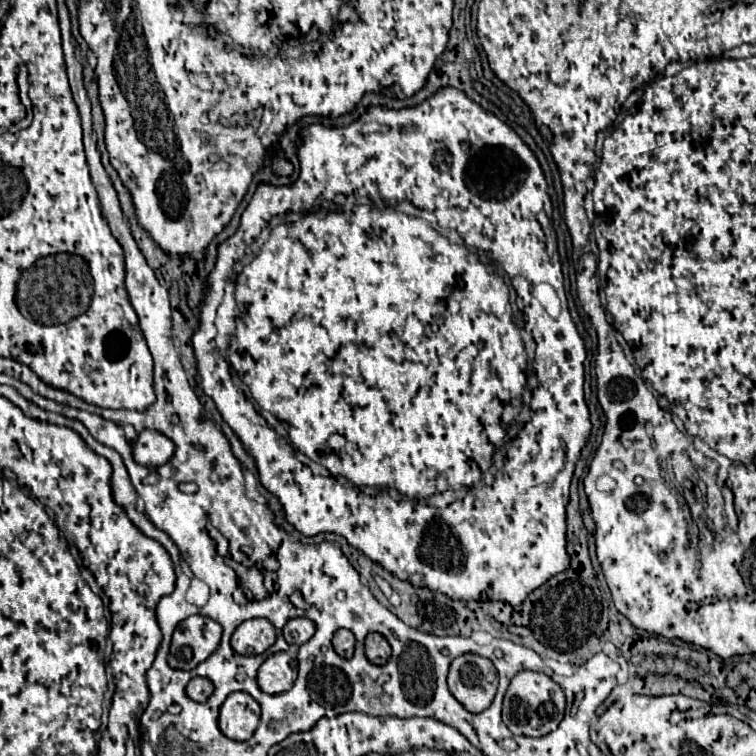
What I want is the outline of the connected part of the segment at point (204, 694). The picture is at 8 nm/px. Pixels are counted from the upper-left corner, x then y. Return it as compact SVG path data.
M194 677L190 679L190 683L186 685L186 695L192 699L192 701L198 701L198 703L204 703L214 691L214 685L210 679L204 679L204 677Z

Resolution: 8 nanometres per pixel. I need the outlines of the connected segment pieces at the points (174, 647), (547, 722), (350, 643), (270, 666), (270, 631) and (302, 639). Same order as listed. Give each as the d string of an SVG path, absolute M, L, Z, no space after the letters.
M190 615L180 621L170 643L168 665L172 669L192 671L214 653L222 637L222 627L204 615Z
M520 671L512 681L504 697L502 707L502 721L514 735L528 735L528 737L542 737L548 735L558 727L564 717L566 699L558 683L554 683L544 673L534 671Z
M338 629L334 633L334 639L332 639L332 645L334 645L334 651L344 657L344 659L350 659L354 655L354 633L348 631L348 629Z
M288 653L270 655L258 669L258 687L264 693L284 693L292 689L298 673L298 661Z
M248 619L236 627L232 635L232 649L246 655L246 649L264 653L276 641L276 627L268 619Z
M298 617L298 619L290 619L284 625L282 635L284 635L284 639L290 645L302 645L302 643L306 643L314 635L314 631L316 631L316 627L314 627L314 623L310 619Z

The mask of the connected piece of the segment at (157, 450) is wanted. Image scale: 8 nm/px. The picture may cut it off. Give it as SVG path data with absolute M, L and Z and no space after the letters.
M144 429L132 443L132 455L138 465L160 467L168 463L170 457L174 455L174 443L158 431Z

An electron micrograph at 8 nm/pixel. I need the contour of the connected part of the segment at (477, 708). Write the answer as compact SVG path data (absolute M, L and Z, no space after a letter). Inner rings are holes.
M470 653L460 655L450 663L448 687L466 711L482 713L496 695L498 673L490 659Z

